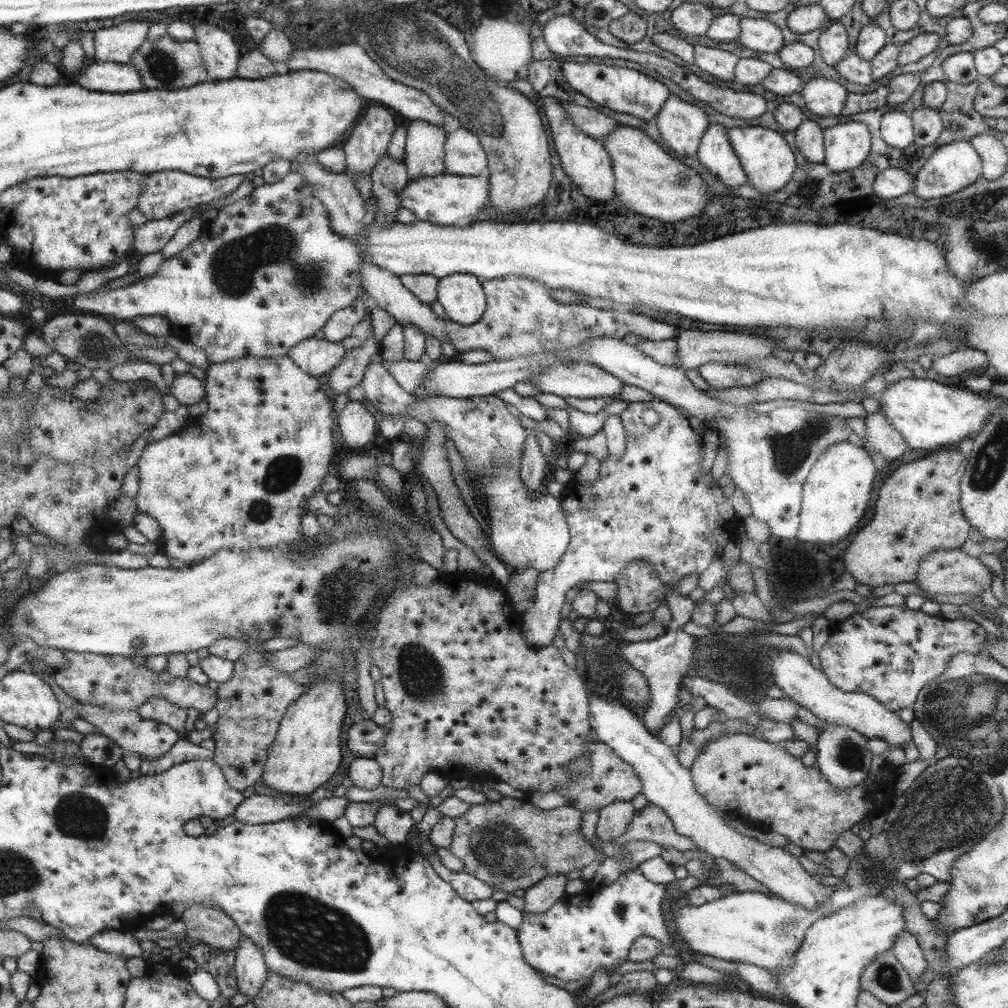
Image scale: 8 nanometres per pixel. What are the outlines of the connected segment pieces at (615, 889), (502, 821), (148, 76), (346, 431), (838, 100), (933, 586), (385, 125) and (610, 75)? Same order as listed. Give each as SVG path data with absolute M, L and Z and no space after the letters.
M636 867L622 873L600 891L586 890L575 895L565 895L545 913L524 913L518 935L525 961L534 970L542 970L562 980L584 980L592 977L596 970L604 970L611 975L615 968L625 964L629 950L638 937L654 937L661 944L672 946L674 939L668 933L662 915L662 900L667 893L667 885L648 880L639 867Z
M503 797L499 802L487 801L485 804L471 805L459 817L453 834L450 852L465 864L468 874L475 876L491 886L494 891L514 892L516 889L529 889L544 878L566 874L571 870L581 870L596 858L596 847L580 835L581 810L562 806L551 810L537 808L528 800Z
M167 33L158 42L144 42L130 64L141 72L142 79L145 80L145 90L189 89L209 80L200 44L193 41L176 42Z
M348 401L345 408L339 412L338 422L342 438L348 446L361 449L365 444L375 438L377 421L379 419L372 416L369 407L364 406L360 401Z
M824 76L804 84L800 93L804 97L806 109L820 117L841 115L849 96L848 88Z
M961 549L936 551L918 566L914 583L919 590L931 596L969 594L971 597L978 597L982 595L982 591L992 587L992 570L984 566L979 558L972 558Z
M372 104L343 146L347 164L344 174L351 179L371 176L377 162L388 154L390 136L396 129L394 116L386 108Z
M563 61L566 82L590 101L617 111L630 114L642 120L654 121L670 99L670 92L664 84L646 78L640 72L628 68L610 67L600 64L577 64Z

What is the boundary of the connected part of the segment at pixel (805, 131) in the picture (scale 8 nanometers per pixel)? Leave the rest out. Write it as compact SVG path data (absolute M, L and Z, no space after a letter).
M805 119L795 131L795 145L808 162L825 161L824 130L818 123Z

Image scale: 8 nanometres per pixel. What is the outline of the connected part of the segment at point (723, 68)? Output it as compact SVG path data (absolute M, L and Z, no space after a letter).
M696 45L694 57L694 64L700 71L720 80L734 81L735 67L740 60L738 56L724 50Z

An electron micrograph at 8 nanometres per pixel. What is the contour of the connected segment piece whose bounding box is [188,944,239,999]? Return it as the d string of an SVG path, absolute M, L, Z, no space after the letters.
M200 944L197 949L191 948L188 957L190 956L198 964L198 968L204 968L214 976L222 999L232 999L239 994L235 973L235 951Z

